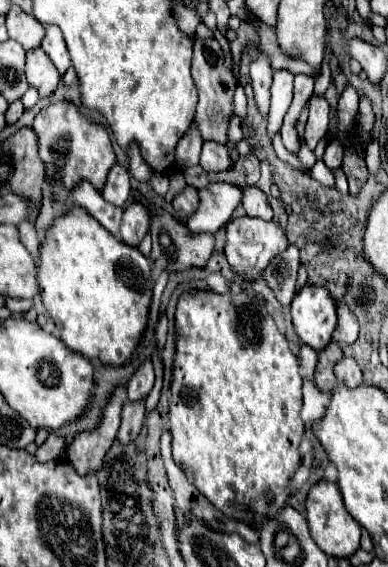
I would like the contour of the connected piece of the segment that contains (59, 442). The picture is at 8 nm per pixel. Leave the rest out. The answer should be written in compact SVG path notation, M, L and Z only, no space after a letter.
M51 434L47 440L45 440L45 444L37 450L37 460L39 462L49 462L49 460L55 460L55 458L59 458L63 452L65 452L65 438L63 436L57 436L57 434Z

